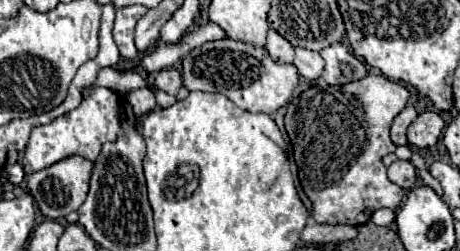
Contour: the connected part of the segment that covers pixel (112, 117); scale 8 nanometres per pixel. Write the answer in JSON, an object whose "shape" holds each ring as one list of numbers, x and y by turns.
{"shape":[[91,87,89,97,83,99,83,103,75,111,51,121,49,125,35,127,31,131,31,137,29,137,25,155,23,155,25,173,29,175,33,171,41,171,41,169,51,167,53,163,73,157,73,155,95,161,97,155,101,153,103,143,117,141,117,135,121,131,119,107,121,107,121,101,115,91,111,91,107,87]]}

